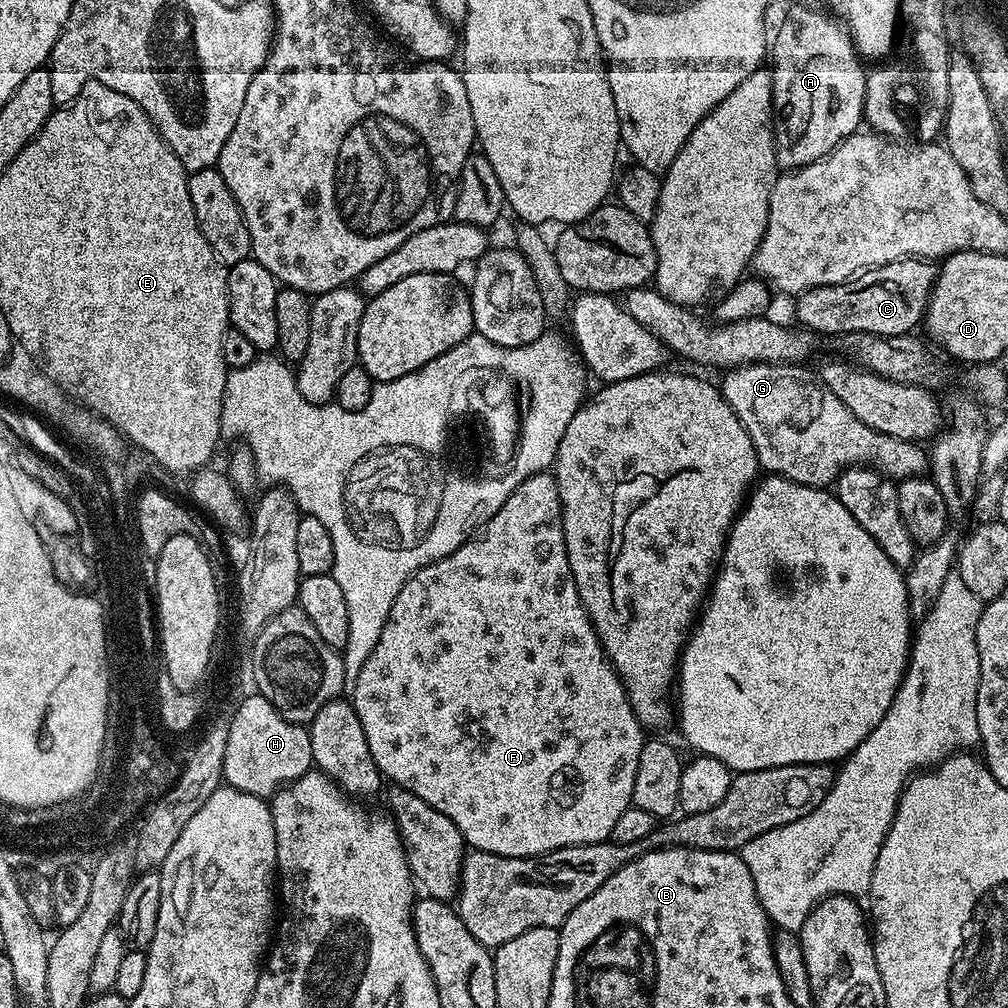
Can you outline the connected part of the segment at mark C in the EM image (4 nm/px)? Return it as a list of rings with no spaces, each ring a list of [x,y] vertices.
[[[919,258],[895,260],[881,268],[870,268],[845,280],[842,284],[831,284],[821,288],[812,288],[795,297],[797,325],[803,326],[813,334],[825,332],[828,336],[840,338],[845,333],[861,332],[876,337],[906,336],[915,333],[921,327],[924,314],[928,310],[928,299],[932,287],[936,284],[938,268],[935,263]]]

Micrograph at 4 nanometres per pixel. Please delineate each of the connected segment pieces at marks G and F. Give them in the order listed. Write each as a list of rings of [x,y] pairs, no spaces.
[[[799,363],[794,364],[744,364],[740,367],[729,368],[723,373],[724,381],[719,381],[718,387],[724,401],[730,406],[730,410],[734,410],[734,414],[738,418],[738,422],[742,422],[742,426],[746,426],[746,434],[750,434],[750,442],[754,442],[754,450],[756,457],[760,463],[761,469],[765,473],[774,476],[785,476],[788,480],[798,482],[802,486],[810,486],[811,488],[827,489],[829,486],[835,485],[836,479],[840,477],[840,473],[848,468],[857,466],[871,466],[878,472],[884,473],[885,476],[893,481],[899,482],[910,478],[911,476],[919,476],[929,467],[930,456],[927,451],[924,452],[919,443],[910,440],[899,440],[898,438],[890,438],[886,434],[882,434],[878,430],[874,430],[870,426],[866,426],[866,422],[858,422],[858,418],[854,418],[854,414],[850,414],[850,410],[846,410],[846,406],[842,406],[842,401],[838,399],[838,394],[834,394],[824,385],[823,380],[812,376],[807,372],[806,367]]]
[[[551,471],[539,472],[530,478],[526,478],[526,482],[519,484],[514,490],[514,494],[510,494],[510,498],[506,498],[502,510],[498,510],[498,514],[494,514],[494,518],[490,518],[490,522],[486,522],[471,540],[467,540],[465,544],[458,546],[458,550],[454,550],[437,564],[427,564],[426,567],[418,569],[404,583],[402,590],[398,590],[398,598],[394,598],[394,606],[390,606],[390,618],[386,618],[386,626],[382,626],[382,634],[378,634],[378,644],[371,651],[370,658],[366,658],[361,672],[358,673],[358,682],[351,685],[350,692],[352,692],[350,702],[358,714],[358,722],[362,722],[362,731],[366,734],[366,746],[370,746],[370,754],[378,766],[381,777],[388,779],[389,776],[395,787],[410,790],[414,794],[418,794],[418,798],[422,798],[422,802],[434,806],[434,810],[442,810],[442,814],[446,814],[446,818],[450,818],[450,822],[454,822],[454,826],[458,826],[464,843],[469,849],[498,854],[499,856],[509,856],[510,858],[522,858],[523,856],[545,856],[548,852],[553,852],[559,848],[569,848],[570,846],[602,844],[611,837],[614,825],[618,823],[618,817],[625,810],[633,807],[634,774],[638,774],[638,754],[642,754],[646,732],[645,729],[640,727],[638,718],[630,706],[630,698],[626,694],[624,684],[620,680],[620,676],[612,669],[612,663],[610,663],[604,648],[600,645],[598,634],[586,614],[584,604],[580,601],[578,586],[574,582],[574,574],[570,570],[570,562],[566,554],[566,538],[562,530],[562,506],[558,498],[558,482]]]

